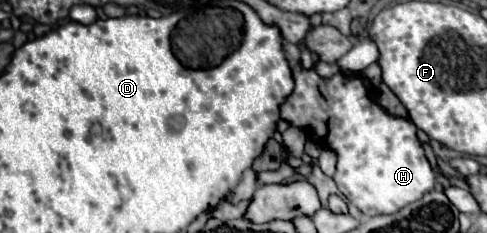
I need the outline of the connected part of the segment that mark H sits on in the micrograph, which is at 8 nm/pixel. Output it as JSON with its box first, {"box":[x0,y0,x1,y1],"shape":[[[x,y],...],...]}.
{"box":[280,67,436,215],"shape":[[[294,67],[294,79],[296,87],[294,93],[286,99],[286,103],[280,109],[282,119],[290,121],[292,125],[298,127],[312,127],[314,129],[314,139],[316,139],[316,129],[328,129],[326,133],[326,145],[336,151],[338,155],[338,169],[334,173],[334,181],[342,195],[354,203],[364,215],[390,215],[406,207],[408,203],[420,199],[424,193],[432,191],[436,181],[432,177],[432,167],[428,159],[424,157],[422,145],[416,137],[416,127],[412,121],[392,117],[388,115],[376,99],[376,91],[368,89],[360,77],[356,79],[344,79],[342,73],[322,79],[316,75],[314,69],[306,71],[300,67]]]}

